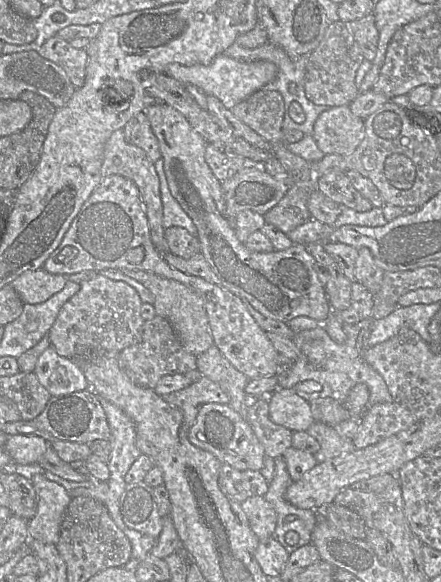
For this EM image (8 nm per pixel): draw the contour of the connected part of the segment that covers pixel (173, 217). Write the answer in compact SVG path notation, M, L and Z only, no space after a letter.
M162 158L154 162L155 170L158 174L160 182L160 194L163 205L163 220L162 224L165 229L178 226L186 229L191 235L197 237L197 228L191 218L181 208L180 204L172 196L167 178L163 168Z

